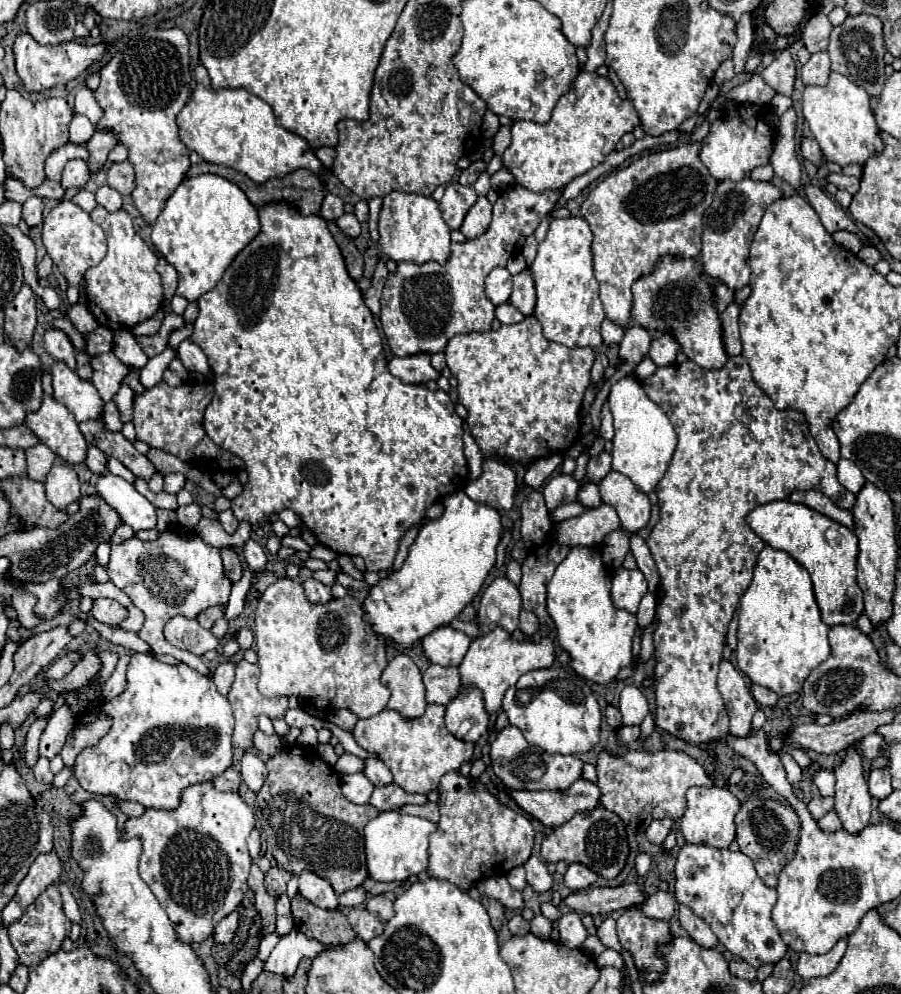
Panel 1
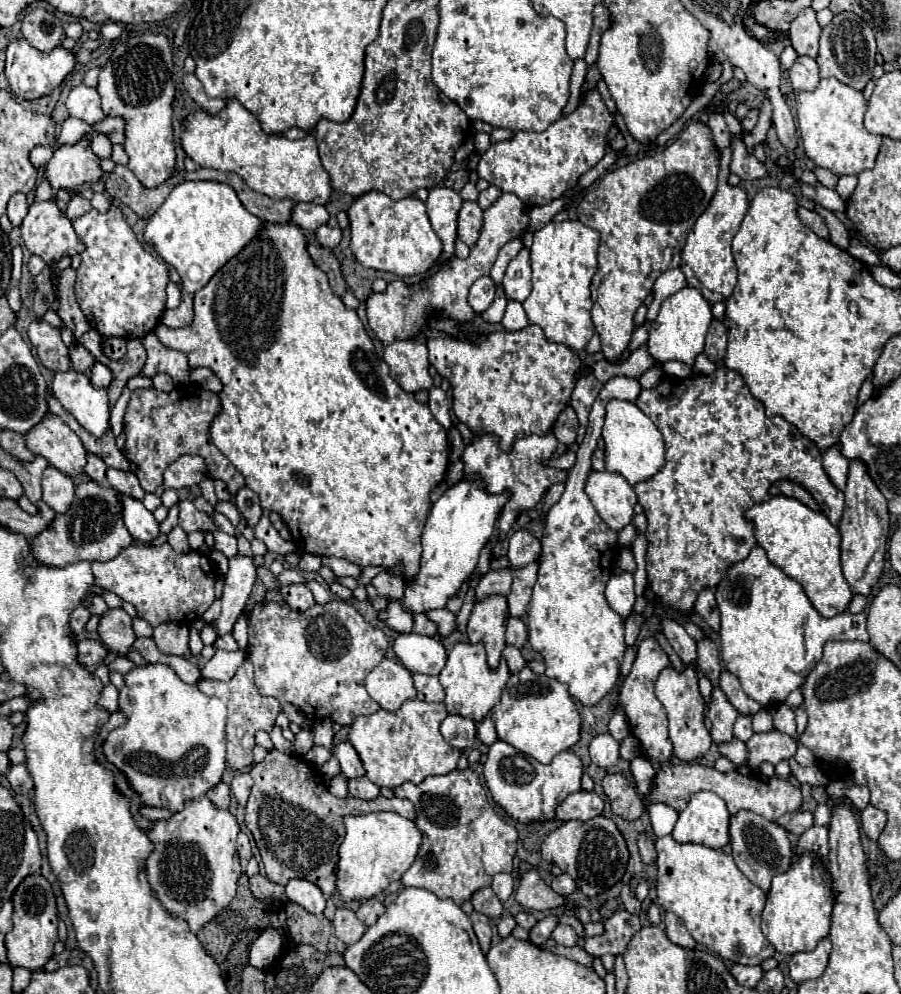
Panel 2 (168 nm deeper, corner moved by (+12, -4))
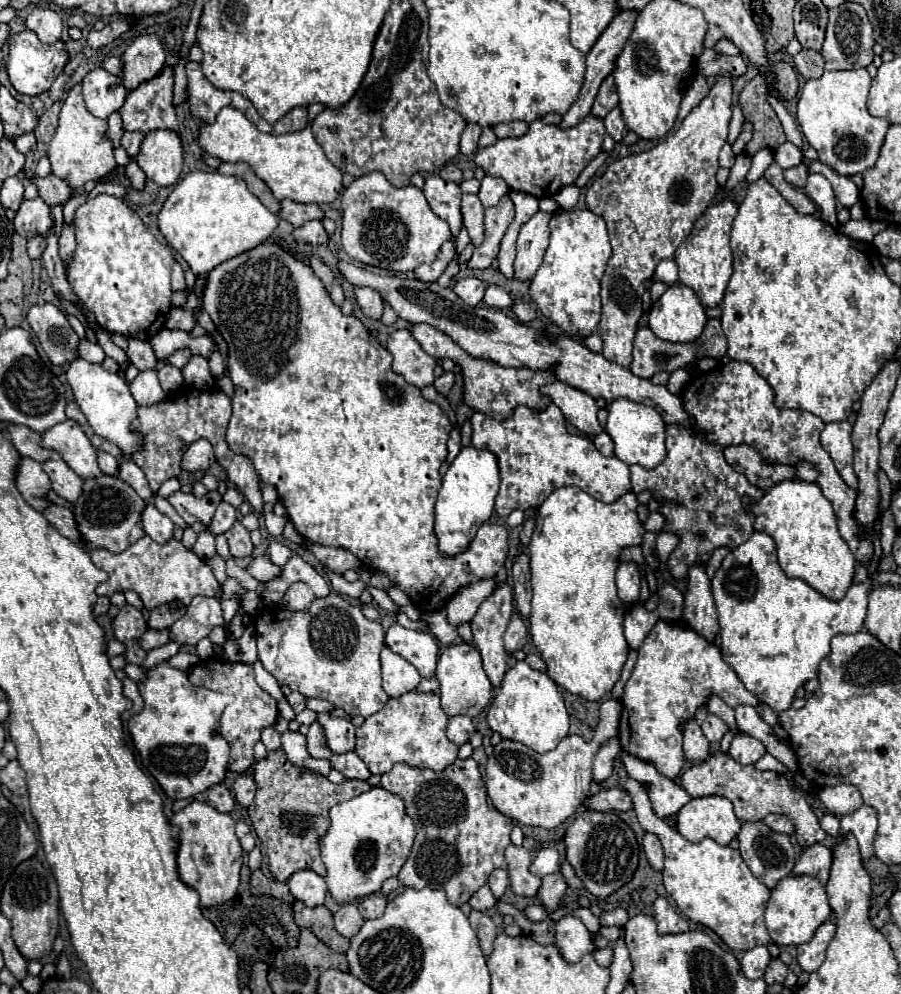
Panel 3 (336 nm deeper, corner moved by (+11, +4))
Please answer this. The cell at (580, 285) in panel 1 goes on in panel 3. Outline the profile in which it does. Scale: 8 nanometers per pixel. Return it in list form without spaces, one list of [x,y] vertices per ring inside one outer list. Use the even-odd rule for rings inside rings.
[[[588,209],[556,211],[550,219],[550,243],[544,263],[530,281],[530,297],[538,311],[564,333],[584,339],[596,331],[600,321],[600,279],[610,259],[606,223]]]

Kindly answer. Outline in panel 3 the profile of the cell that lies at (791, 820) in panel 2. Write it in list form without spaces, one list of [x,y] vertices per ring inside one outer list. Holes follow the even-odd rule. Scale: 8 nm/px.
[[[768,815],[764,817],[764,823],[778,833],[788,833],[788,835],[794,833],[794,823],[786,815]]]

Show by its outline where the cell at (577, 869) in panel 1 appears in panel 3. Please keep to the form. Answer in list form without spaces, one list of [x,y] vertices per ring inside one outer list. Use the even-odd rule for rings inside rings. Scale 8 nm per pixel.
[[[558,873],[558,875],[546,875],[542,879],[542,887],[538,891],[538,899],[542,901],[542,905],[546,907],[548,913],[560,907],[558,903],[560,903],[560,897],[564,895],[566,889],[568,889],[568,881],[564,879],[562,873]]]

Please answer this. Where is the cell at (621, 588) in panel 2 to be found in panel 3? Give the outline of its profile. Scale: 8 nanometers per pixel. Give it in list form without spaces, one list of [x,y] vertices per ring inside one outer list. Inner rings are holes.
[[[620,563],[616,571],[618,597],[624,603],[638,603],[640,597],[640,573],[636,563]]]

